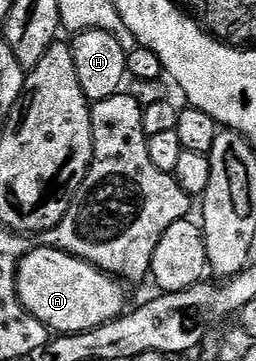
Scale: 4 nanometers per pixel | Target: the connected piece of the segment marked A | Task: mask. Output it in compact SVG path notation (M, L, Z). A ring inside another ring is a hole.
M34 246L18 261L19 302L54 334L92 330L127 311L123 281L59 248Z

